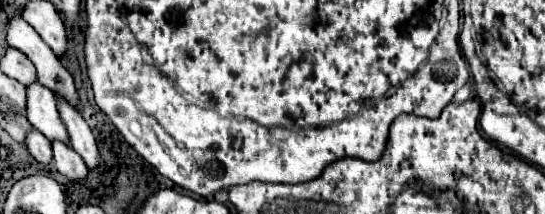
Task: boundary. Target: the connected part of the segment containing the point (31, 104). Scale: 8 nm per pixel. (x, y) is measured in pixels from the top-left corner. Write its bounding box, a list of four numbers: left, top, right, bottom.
[26,81,68,143]

